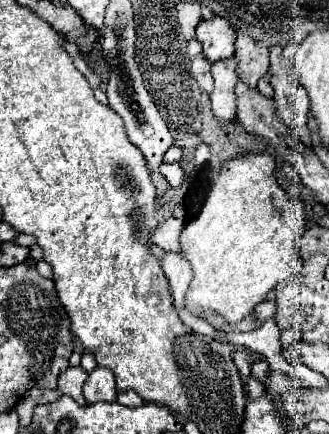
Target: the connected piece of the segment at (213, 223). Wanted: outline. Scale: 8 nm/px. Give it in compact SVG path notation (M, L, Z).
M267 152L237 154L221 166L201 212L187 222L181 234L181 254L191 262L195 272L195 278L185 294L185 306L191 314L215 310L229 324L235 324L243 320L261 300L265 300L269 290L293 276L293 260L299 254L297 240L303 236L307 222L305 206L303 200L295 200L293 194L277 182L275 170L275 158Z

